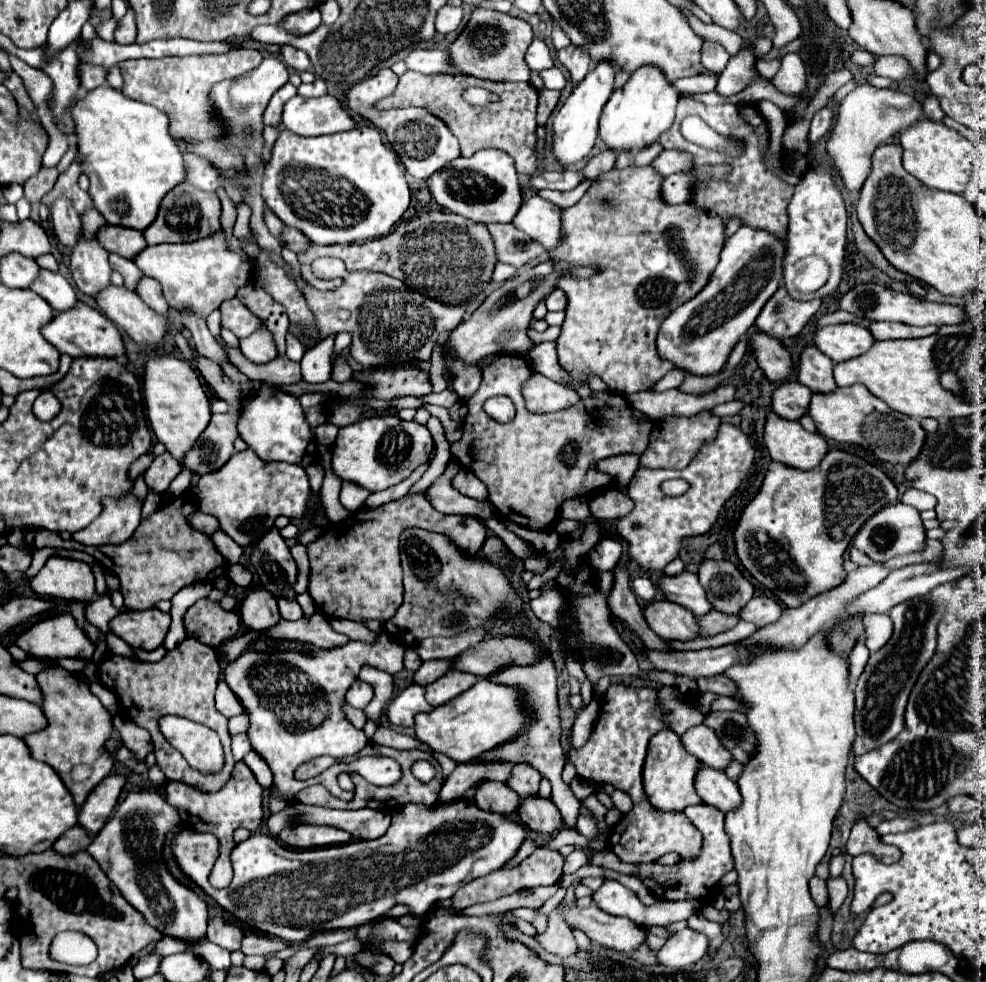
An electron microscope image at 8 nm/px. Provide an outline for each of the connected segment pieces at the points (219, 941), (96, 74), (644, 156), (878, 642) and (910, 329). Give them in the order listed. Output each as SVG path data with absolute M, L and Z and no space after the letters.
M211 918L209 926L207 926L207 940L229 950L235 952L241 948L241 942L245 938L245 930L237 924L229 924L223 918Z
M81 62L81 84L85 90L93 90L97 86L107 84L105 82L105 68L101 66L89 66Z
M655 142L649 150L641 150L641 154L635 154L635 158L633 158L633 166L635 166L635 168L639 168L639 166L649 166L649 164L657 158L657 154L659 154L661 150L663 150L661 144Z
M869 614L863 618L865 624L865 644L871 652L885 646L893 634L893 622L887 614Z
M871 322L869 330L875 340L895 340L895 338L923 338L935 334L937 326L909 326L899 322Z

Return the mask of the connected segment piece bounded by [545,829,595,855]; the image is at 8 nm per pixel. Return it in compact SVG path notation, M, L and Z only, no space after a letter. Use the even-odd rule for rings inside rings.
M576 829L560 831L557 836L552 839L549 844L545 844L545 846L552 850L559 850L560 847L566 844L574 845L576 848L585 848L590 851L591 855L595 853L595 850L590 848L588 839Z

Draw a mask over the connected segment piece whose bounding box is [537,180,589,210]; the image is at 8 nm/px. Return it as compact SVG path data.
M583 180L577 188L573 188L573 190L569 190L569 192L555 192L555 190L539 190L537 194L543 199L548 200L549 202L553 202L553 204L559 204L559 208L571 208L573 204L577 204L579 200L581 200L581 196L585 194L583 192L583 188L585 188L585 192L587 192L587 188L589 188L589 180Z

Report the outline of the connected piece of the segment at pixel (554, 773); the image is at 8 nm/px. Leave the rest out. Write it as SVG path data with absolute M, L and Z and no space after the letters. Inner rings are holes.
M545 658L545 662L537 662L537 666L531 666L531 668L509 666L501 674L495 674L491 680L505 682L505 684L511 684L511 686L521 686L521 690L525 690L525 694L529 694L529 698L533 698L533 702L535 702L533 710L537 710L537 722L533 722L533 726L525 734L521 734L521 738L517 738L513 742L507 742L505 746L501 746L497 750L491 750L489 754L483 754L481 758L493 760L497 756L497 758L509 760L509 762L529 762L535 770L541 772L543 778L547 778L551 782L551 786L553 786L551 800L559 808L563 820L569 826L575 826L575 820L579 816L579 800L573 798L571 790L561 780L561 772L563 772L563 766L565 766L567 758L565 758L565 750L561 748L561 742L559 742L561 728L559 728L559 718L557 718L557 714L559 714L559 708L557 708L557 686L555 686L557 672L555 672L553 660Z

